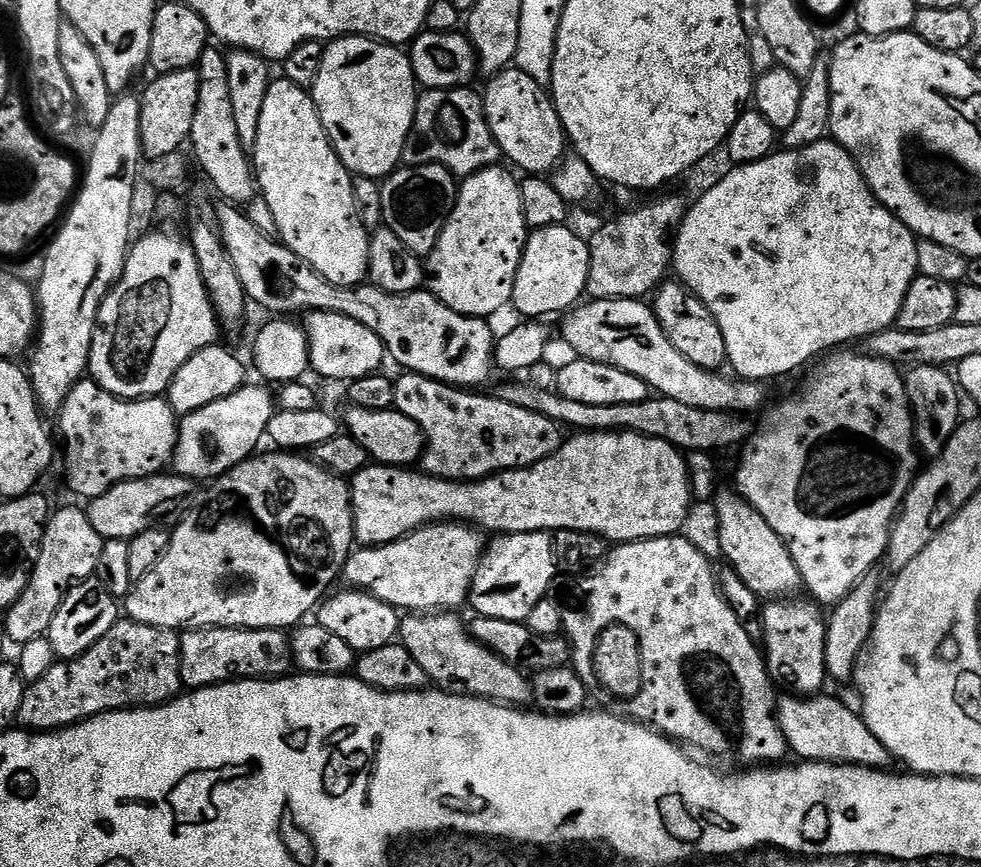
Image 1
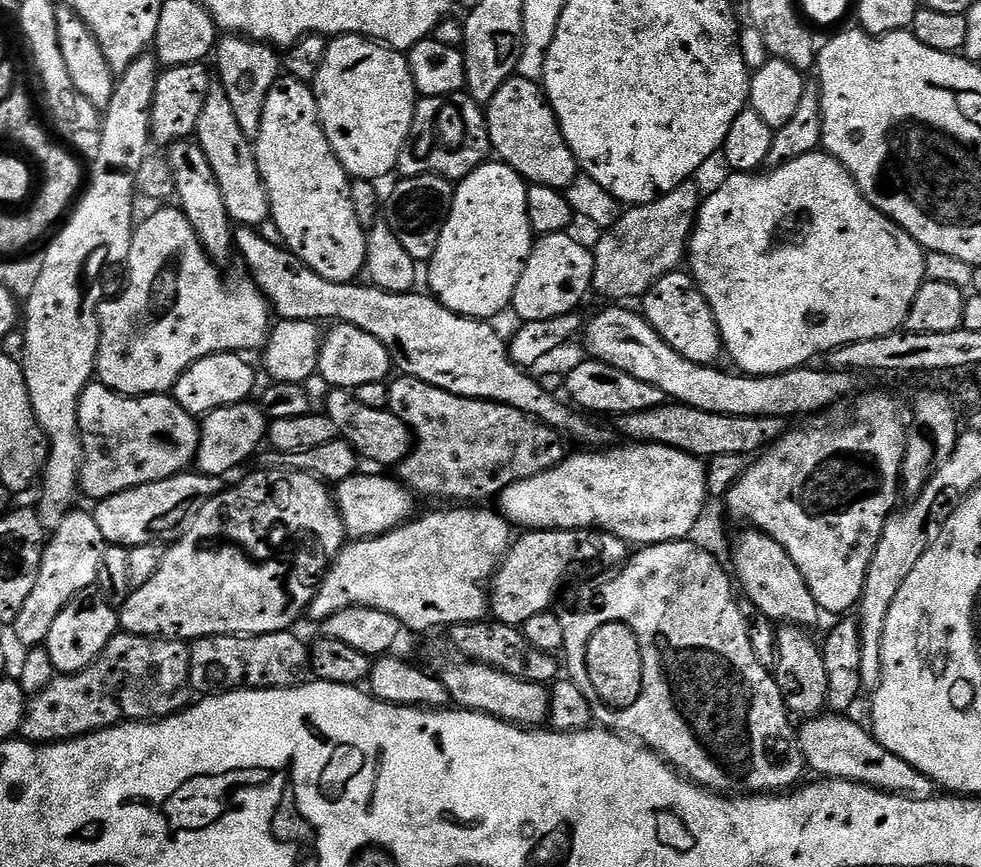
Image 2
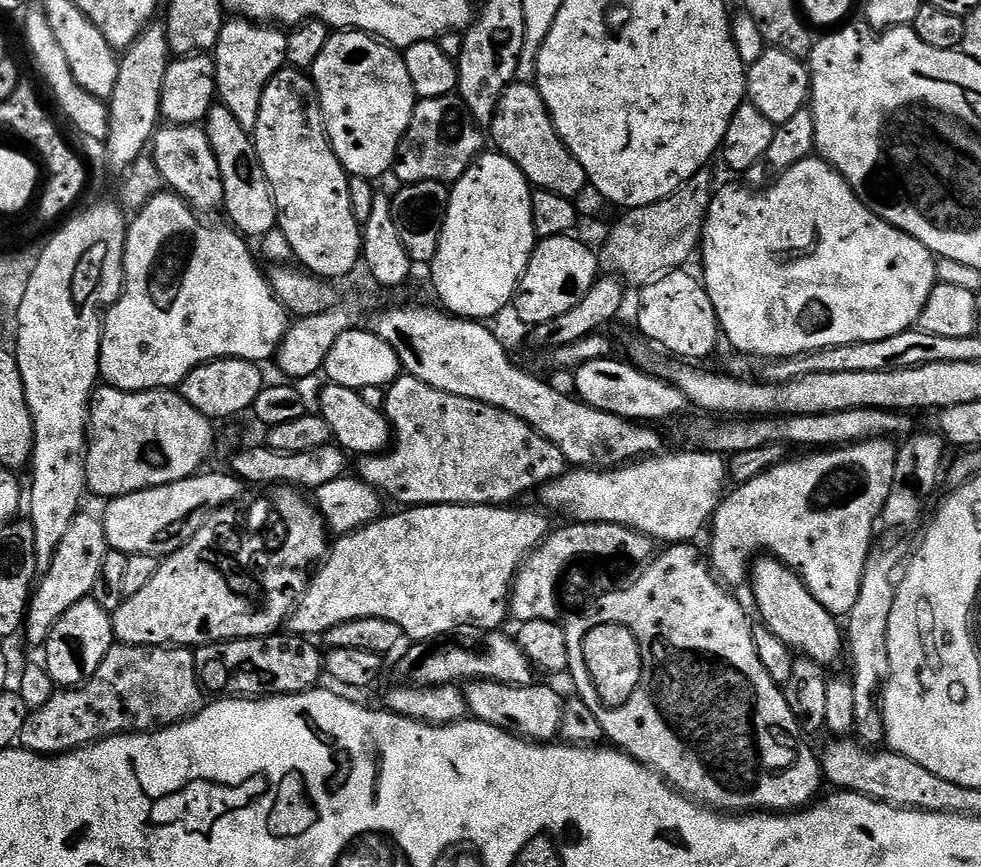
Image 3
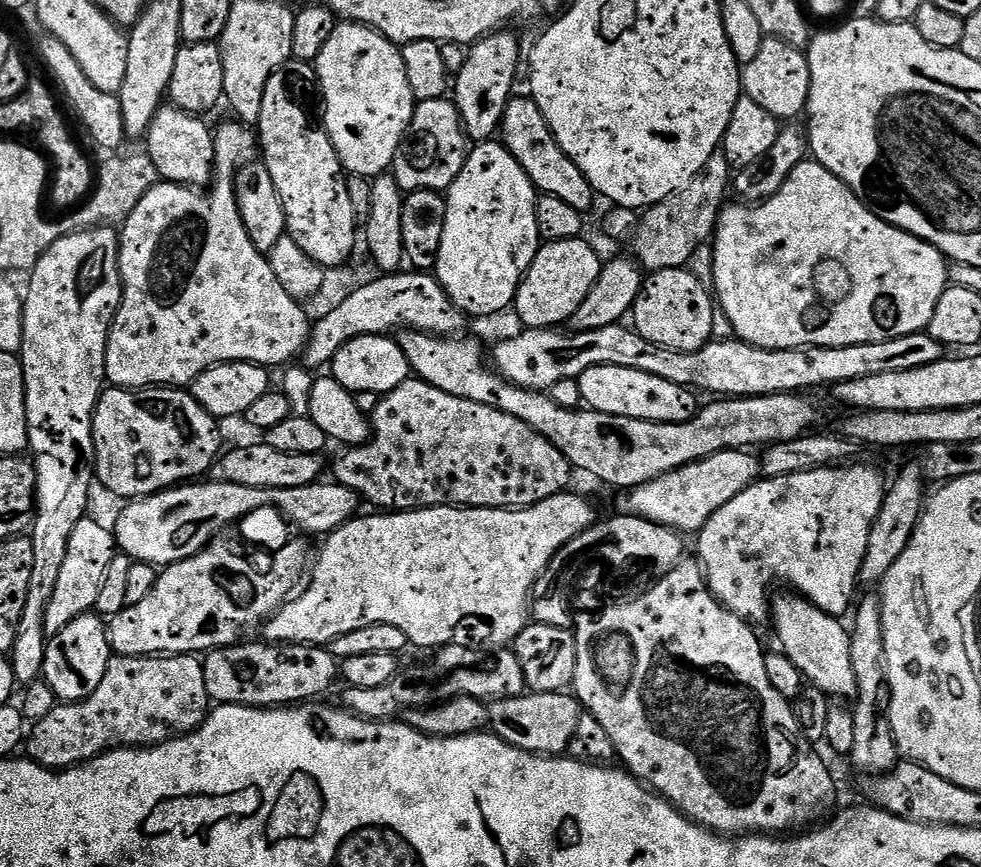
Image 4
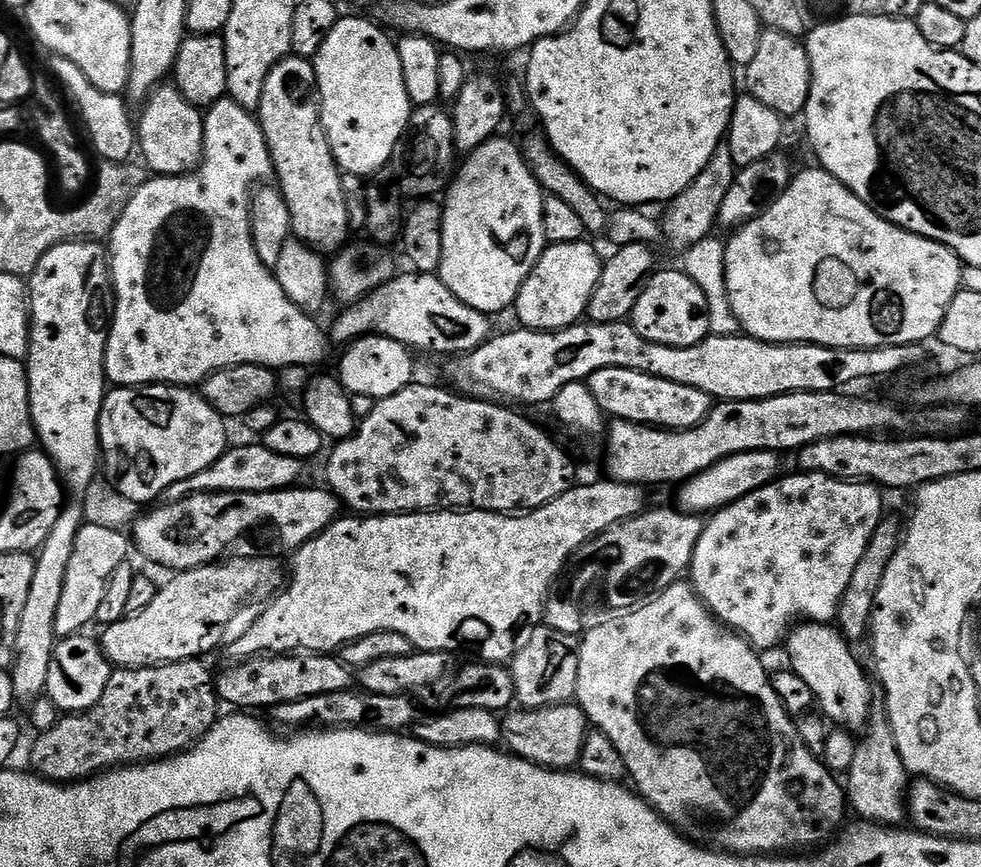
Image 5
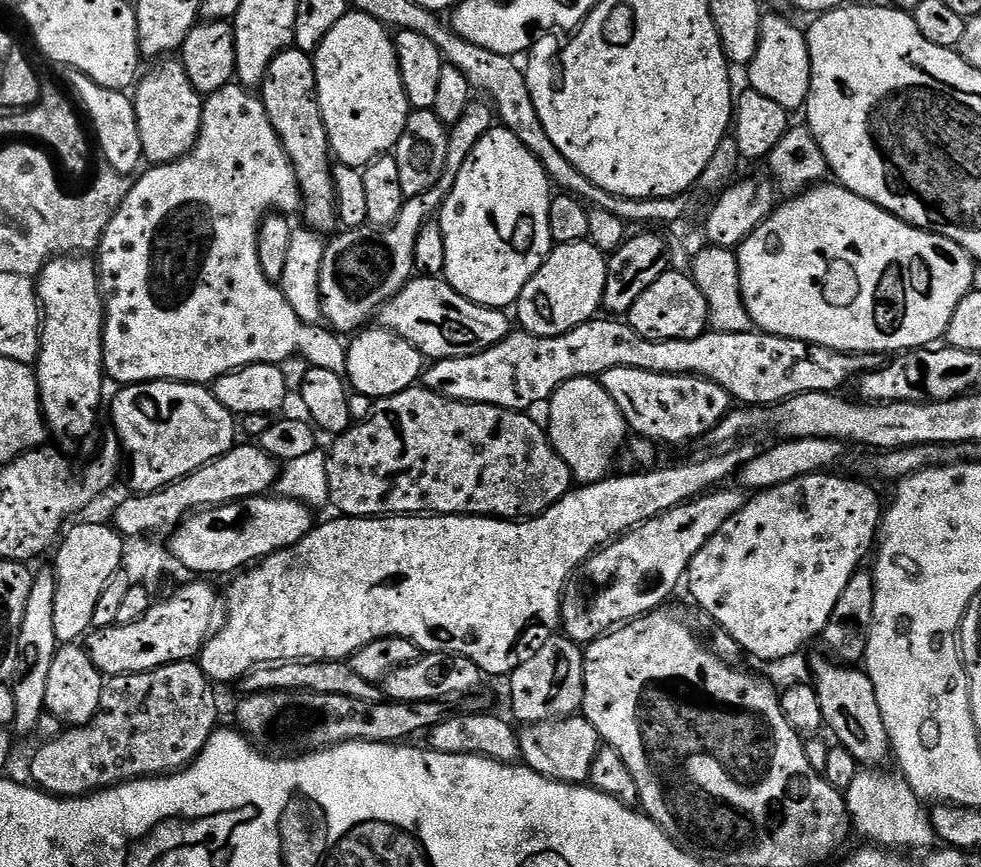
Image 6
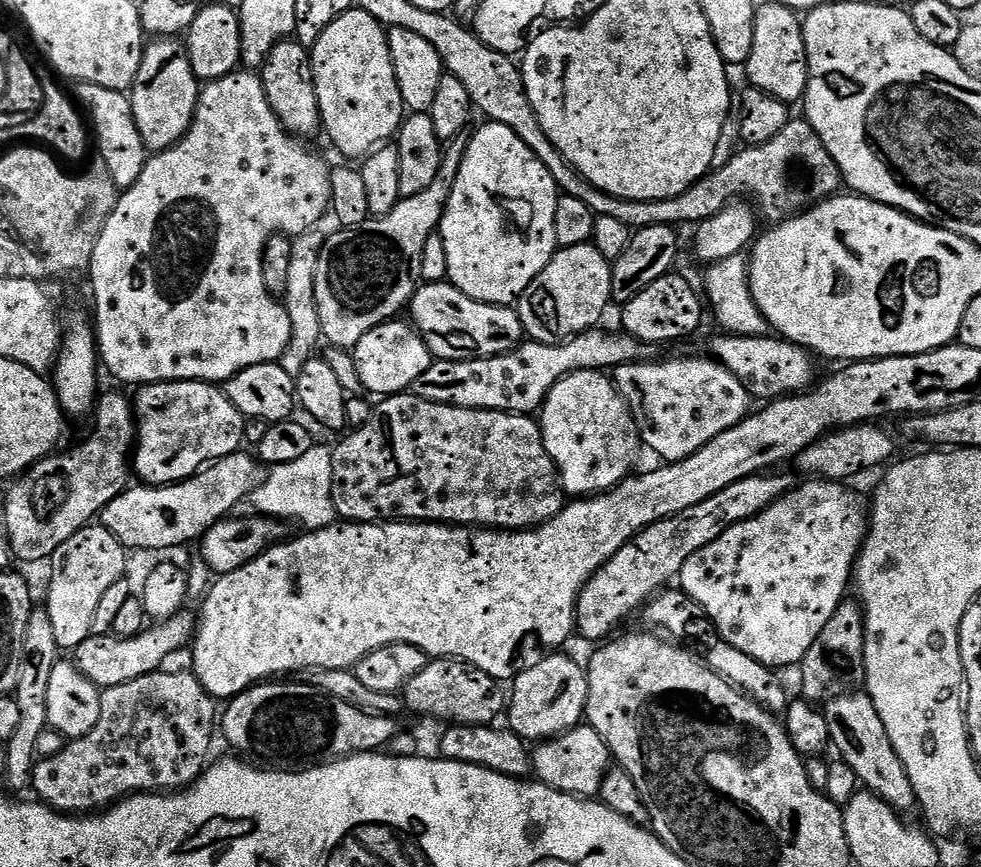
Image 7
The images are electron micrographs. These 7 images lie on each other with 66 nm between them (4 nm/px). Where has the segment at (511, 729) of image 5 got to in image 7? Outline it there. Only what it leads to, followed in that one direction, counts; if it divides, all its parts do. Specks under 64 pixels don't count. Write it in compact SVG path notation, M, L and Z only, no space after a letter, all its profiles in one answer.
M587 726L572 728L560 736L553 736L551 740L537 743L531 754L532 771L539 783L571 796L599 797L602 778L610 767L610 753L606 742L594 729Z

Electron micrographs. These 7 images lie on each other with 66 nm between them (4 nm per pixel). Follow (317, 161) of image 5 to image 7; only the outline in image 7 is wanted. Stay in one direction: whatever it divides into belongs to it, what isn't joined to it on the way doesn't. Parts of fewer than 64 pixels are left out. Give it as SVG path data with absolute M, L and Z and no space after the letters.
M295 38L283 40L274 46L274 50L270 50L262 69L262 79L266 98L283 128L300 138L309 138L316 131L321 131L318 90L309 49L303 48Z

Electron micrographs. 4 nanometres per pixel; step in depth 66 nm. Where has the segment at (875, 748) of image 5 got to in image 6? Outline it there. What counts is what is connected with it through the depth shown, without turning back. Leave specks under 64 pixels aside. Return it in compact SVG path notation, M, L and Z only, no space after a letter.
M860 770L847 788L846 799L851 827L855 831L857 828L868 839L865 841L885 850L931 849L937 839L929 809L920 797L914 794L903 775L887 776L886 773L878 771L882 770Z

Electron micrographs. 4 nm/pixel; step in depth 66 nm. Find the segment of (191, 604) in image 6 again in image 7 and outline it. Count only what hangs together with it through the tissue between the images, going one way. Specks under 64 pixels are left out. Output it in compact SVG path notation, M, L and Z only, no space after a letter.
M181 610L175 616L161 619L152 625L130 638L111 634L87 636L74 650L74 663L77 670L86 674L86 678L90 678L90 682L94 682L101 690L110 686L122 686L122 682L142 678L151 672L159 672L165 667L164 659L167 656L174 655L179 648L189 647L198 627L198 620L193 613L191 616L188 610Z

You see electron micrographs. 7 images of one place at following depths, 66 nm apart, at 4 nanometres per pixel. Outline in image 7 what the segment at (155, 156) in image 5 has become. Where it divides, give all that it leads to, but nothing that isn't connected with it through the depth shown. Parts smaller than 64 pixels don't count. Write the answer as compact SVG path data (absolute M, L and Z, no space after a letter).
M161 36L145 47L144 61L142 66L138 66L138 74L130 89L130 99L134 122L138 122L138 134L142 134L142 142L149 153L173 148L188 133L201 91L201 81L196 79L190 66L188 46L183 39Z

